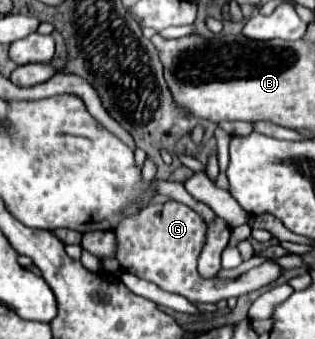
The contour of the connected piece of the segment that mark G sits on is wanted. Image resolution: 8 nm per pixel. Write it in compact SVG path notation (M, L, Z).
M179 202L147 206L137 216L123 220L115 234L119 242L117 260L125 272L131 272L143 280L151 280L163 290L181 294L193 304L215 304L231 296L239 298L247 292L271 284L281 274L281 268L277 264L265 262L259 268L253 268L247 274L233 280L199 276L197 260L199 252L203 250L203 244L207 242L207 224L197 212Z

